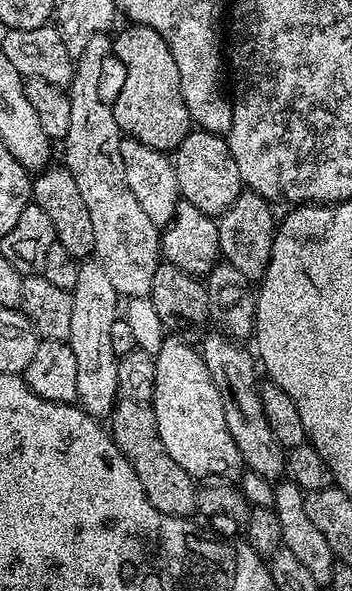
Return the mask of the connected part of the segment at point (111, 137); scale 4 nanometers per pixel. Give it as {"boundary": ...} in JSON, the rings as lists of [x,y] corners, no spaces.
{"boundary":[[[106,34],[95,35],[79,54],[73,70],[73,82],[67,87],[71,103],[71,123],[63,138],[65,159],[63,165],[73,172],[91,215],[95,231],[93,248],[99,267],[107,271],[111,287],[122,298],[149,297],[155,269],[163,260],[161,255],[162,230],[139,207],[139,199],[131,193],[124,175],[123,156],[119,153],[122,131],[115,123],[112,104],[101,94],[105,85],[105,68],[114,60],[113,43]]]}

